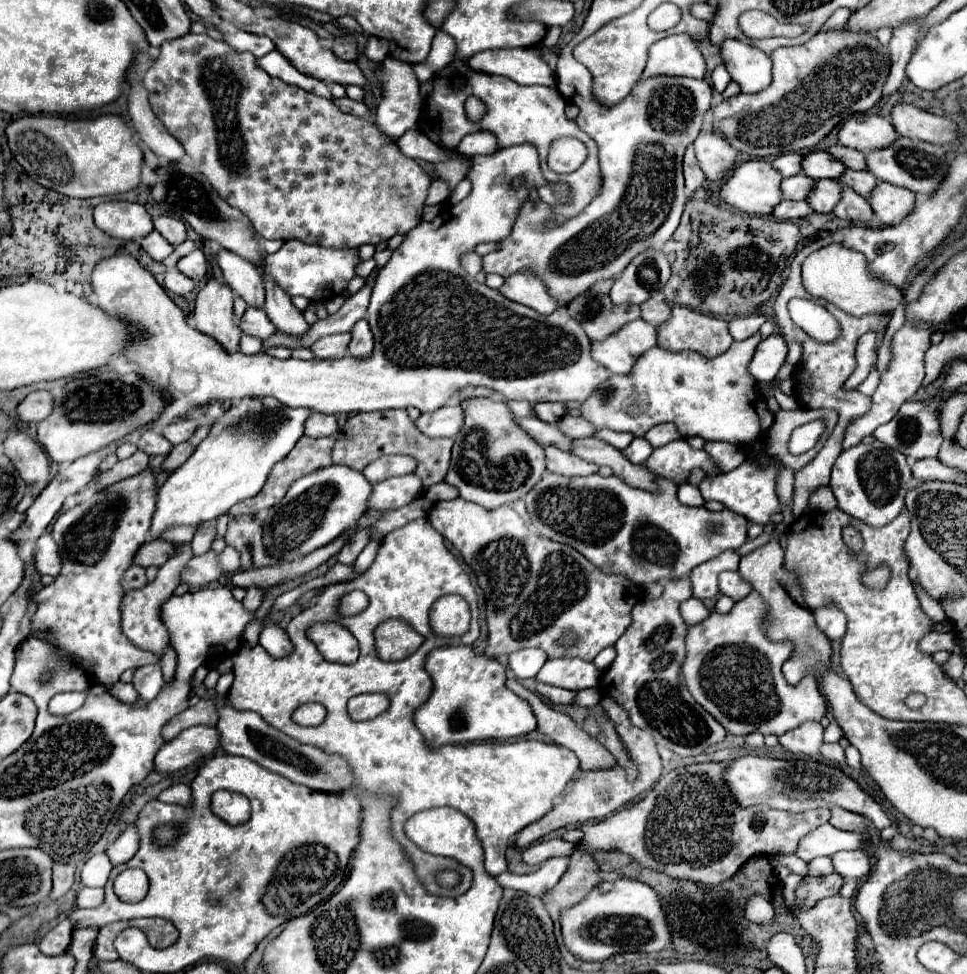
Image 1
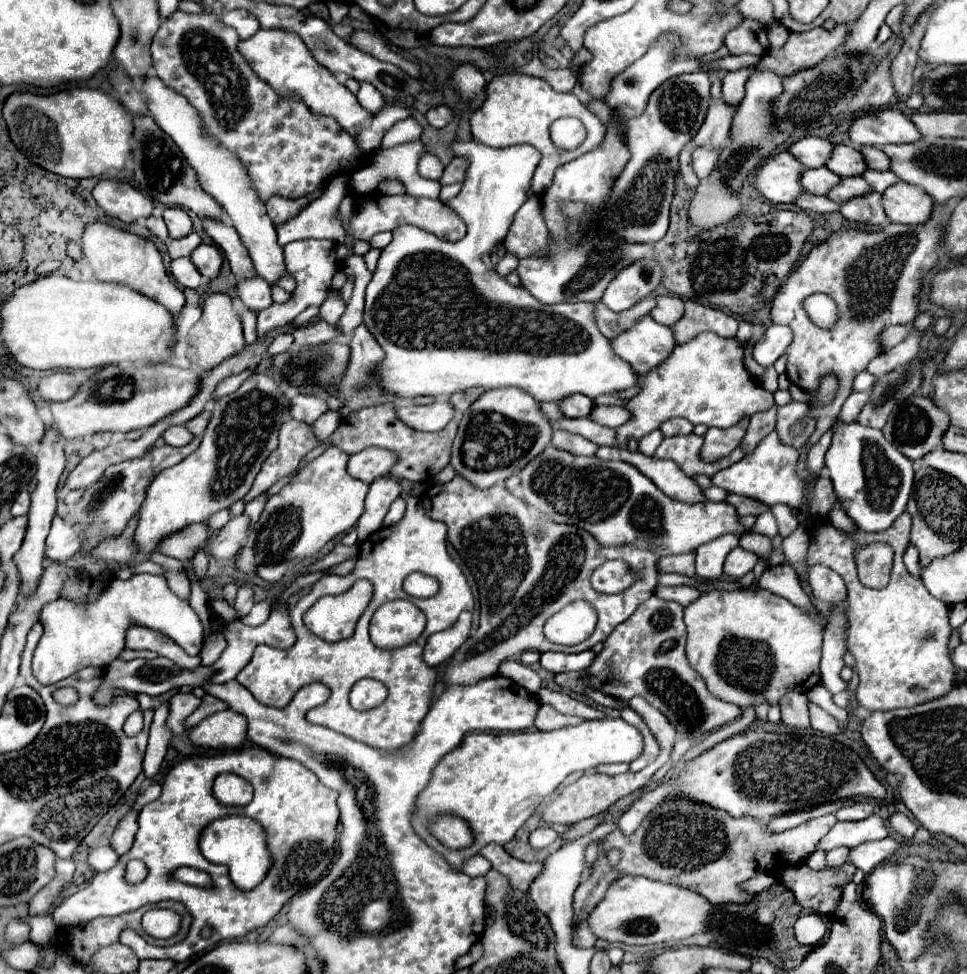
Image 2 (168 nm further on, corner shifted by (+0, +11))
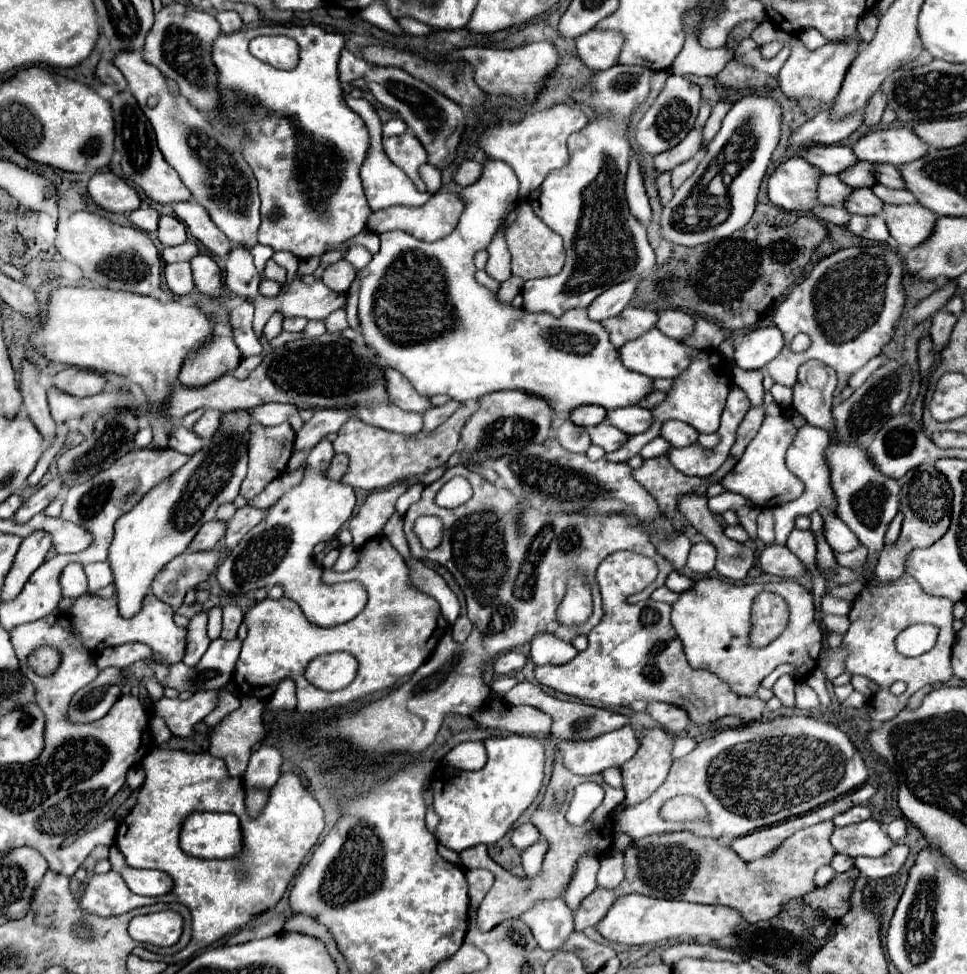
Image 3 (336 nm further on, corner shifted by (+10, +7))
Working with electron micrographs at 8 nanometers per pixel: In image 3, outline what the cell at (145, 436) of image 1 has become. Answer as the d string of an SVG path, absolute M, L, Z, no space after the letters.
M176 428L174 436L170 436L170 448L188 456L194 456L198 450L202 450L202 446L204 446L204 440L186 428Z

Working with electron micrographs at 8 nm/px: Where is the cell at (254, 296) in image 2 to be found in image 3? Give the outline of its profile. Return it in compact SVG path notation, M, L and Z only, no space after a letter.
M234 244L226 260L226 286L230 292L242 298L254 298L258 294L260 276L254 266L252 254L246 246Z

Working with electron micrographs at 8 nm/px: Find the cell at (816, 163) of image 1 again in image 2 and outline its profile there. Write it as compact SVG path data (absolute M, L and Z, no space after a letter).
M834 146L832 154L826 162L826 168L836 172L838 176L860 176L864 172L866 164L864 158L860 158L860 152L852 146Z

